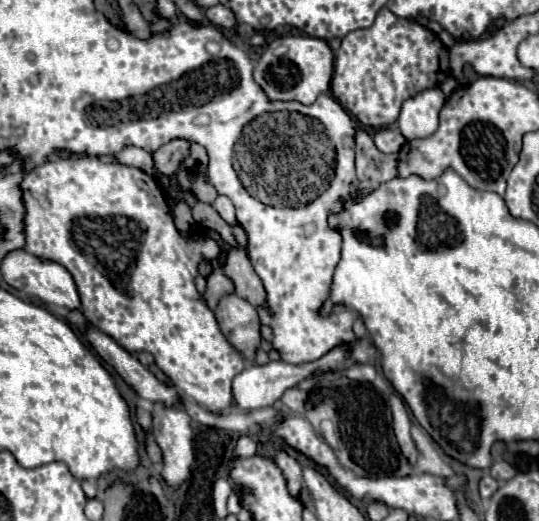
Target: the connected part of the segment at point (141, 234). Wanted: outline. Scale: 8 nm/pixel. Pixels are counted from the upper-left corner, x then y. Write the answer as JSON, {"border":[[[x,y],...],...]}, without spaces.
{"border":[[[99,158],[55,160],[25,174],[21,188],[27,210],[25,250],[37,258],[59,262],[73,274],[87,322],[111,336],[131,354],[153,354],[155,364],[169,376],[173,386],[209,412],[223,414],[233,408],[231,382],[235,374],[245,368],[245,362],[221,334],[213,310],[205,304],[193,282],[199,260],[217,258],[221,250],[219,244],[211,238],[181,236],[153,176],[139,168],[101,162]]]}

